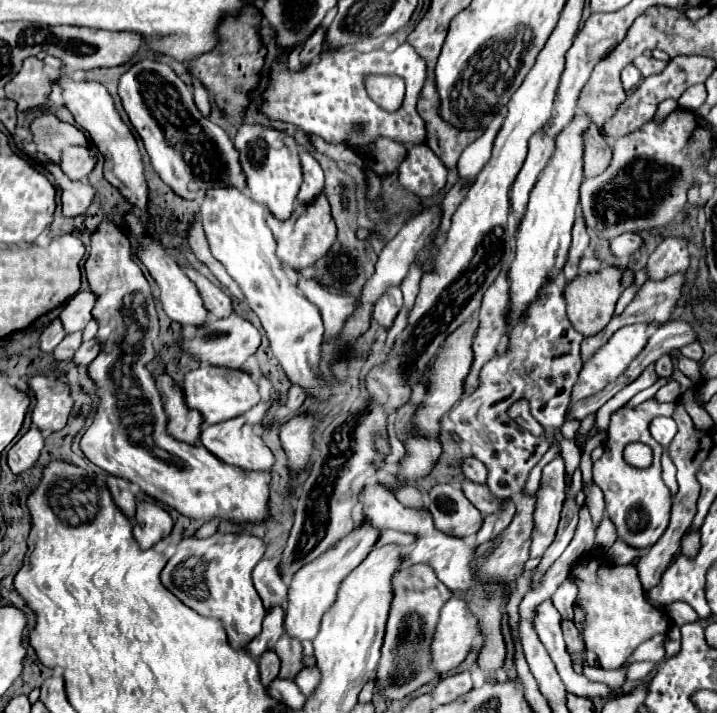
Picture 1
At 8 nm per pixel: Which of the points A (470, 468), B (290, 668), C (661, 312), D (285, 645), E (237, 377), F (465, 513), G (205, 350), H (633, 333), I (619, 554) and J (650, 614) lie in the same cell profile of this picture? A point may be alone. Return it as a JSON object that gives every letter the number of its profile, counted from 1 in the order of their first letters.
{"A":1,"B":2,"C":3,"D":2,"E":4,"F":5,"G":6,"H":7,"I":8,"J":9}

